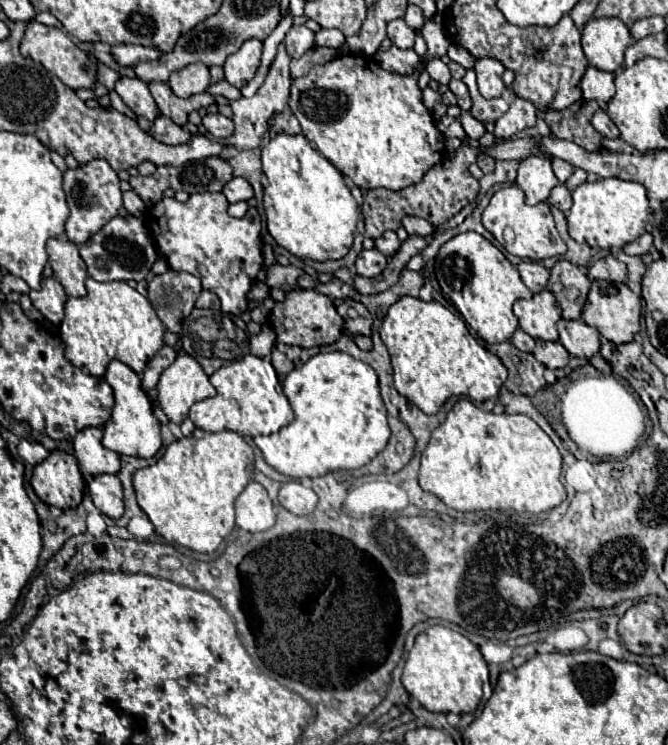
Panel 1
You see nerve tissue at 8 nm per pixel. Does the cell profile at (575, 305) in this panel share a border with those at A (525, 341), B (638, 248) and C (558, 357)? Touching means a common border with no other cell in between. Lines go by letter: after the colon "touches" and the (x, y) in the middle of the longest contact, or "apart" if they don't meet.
A: apart
B: apart
C: apart

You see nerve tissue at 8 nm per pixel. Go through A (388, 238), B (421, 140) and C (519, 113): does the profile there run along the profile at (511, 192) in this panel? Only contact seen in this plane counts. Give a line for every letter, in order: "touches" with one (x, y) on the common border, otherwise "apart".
A: apart
B: apart
C: apart

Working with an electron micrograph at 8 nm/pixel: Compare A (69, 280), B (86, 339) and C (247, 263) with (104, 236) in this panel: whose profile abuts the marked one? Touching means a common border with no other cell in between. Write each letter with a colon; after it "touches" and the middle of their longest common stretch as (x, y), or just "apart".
A: touches (83, 260)
B: touches (106, 281)
C: touches (151, 236)

